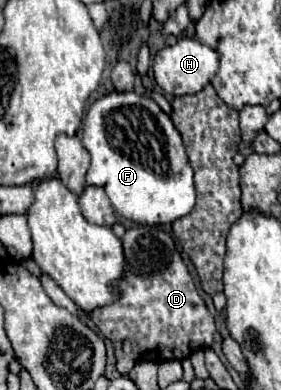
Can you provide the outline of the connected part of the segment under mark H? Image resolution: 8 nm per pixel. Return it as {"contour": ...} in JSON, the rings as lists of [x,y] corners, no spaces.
{"contour":[[[181,38],[175,46],[165,46],[157,52],[153,60],[153,76],[157,86],[161,86],[171,96],[185,96],[185,94],[197,94],[205,84],[211,82],[219,68],[219,54],[197,42],[195,38]]]}

